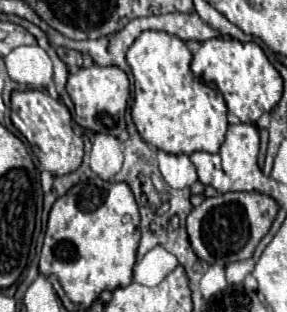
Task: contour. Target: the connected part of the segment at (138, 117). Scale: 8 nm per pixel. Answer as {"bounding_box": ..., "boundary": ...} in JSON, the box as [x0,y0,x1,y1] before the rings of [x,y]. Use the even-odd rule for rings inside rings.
{"bounding_box":[126,31,228,155],"boundary":[[[144,31],[132,47],[126,51],[126,61],[134,75],[134,103],[132,103],[132,121],[140,133],[140,137],[154,145],[160,151],[172,153],[172,155],[190,155],[194,151],[206,151],[206,153],[218,153],[220,145],[224,143],[224,135],[228,129],[226,119],[226,103],[220,91],[216,91],[212,85],[200,83],[194,73],[190,71],[192,53],[186,47],[186,43],[170,33],[164,31]]]}

